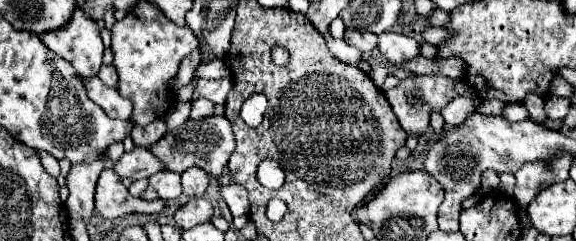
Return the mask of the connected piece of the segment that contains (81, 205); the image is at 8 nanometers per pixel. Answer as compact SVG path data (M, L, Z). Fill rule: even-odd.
M104 155L102 159L98 157L92 163L80 163L70 167L70 173L66 175L66 187L70 189L66 207L70 219L88 221L94 215L94 187L100 171L106 167L106 161L108 155Z

